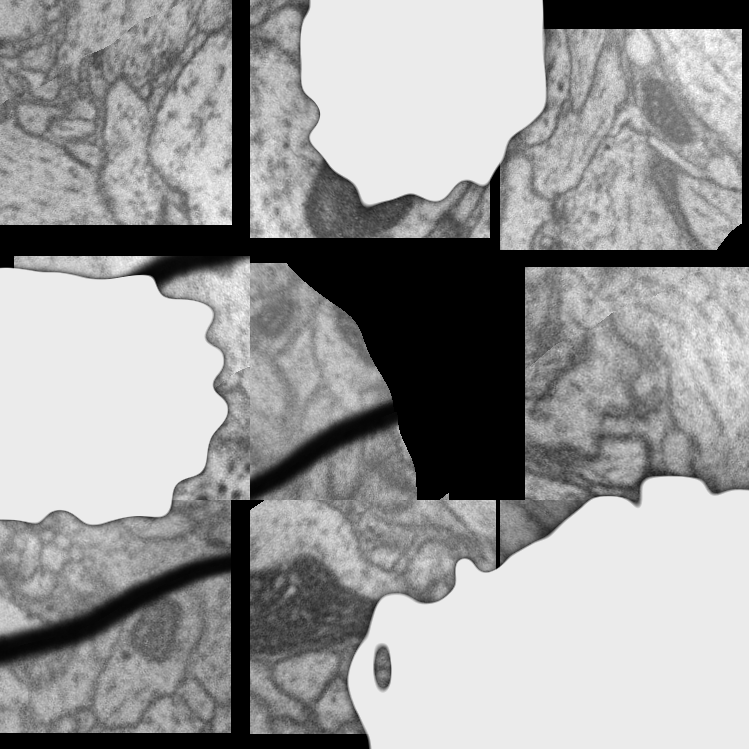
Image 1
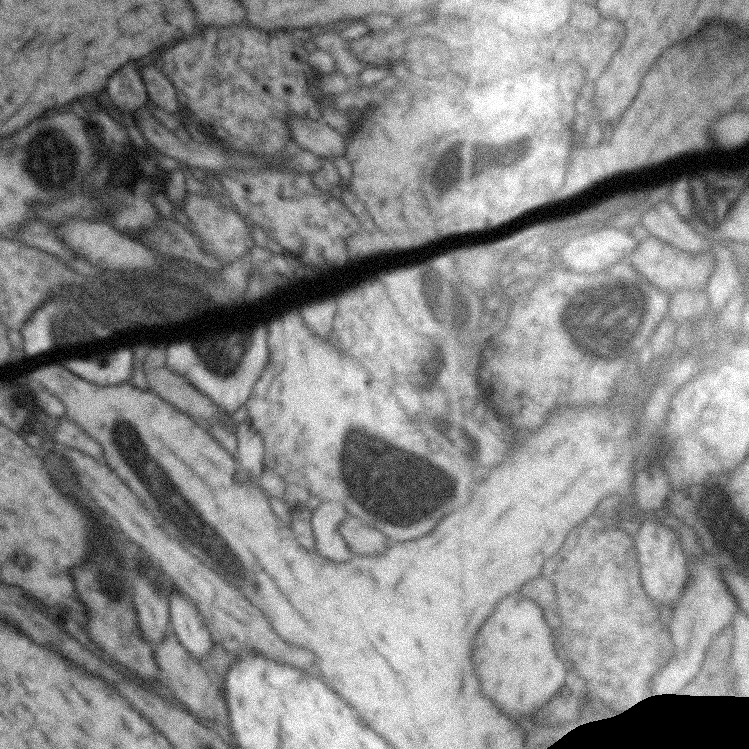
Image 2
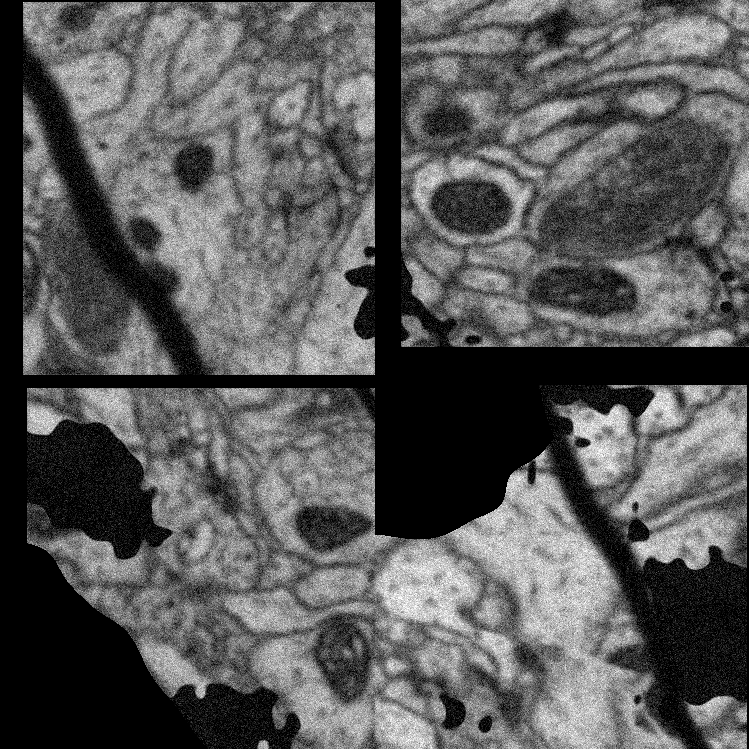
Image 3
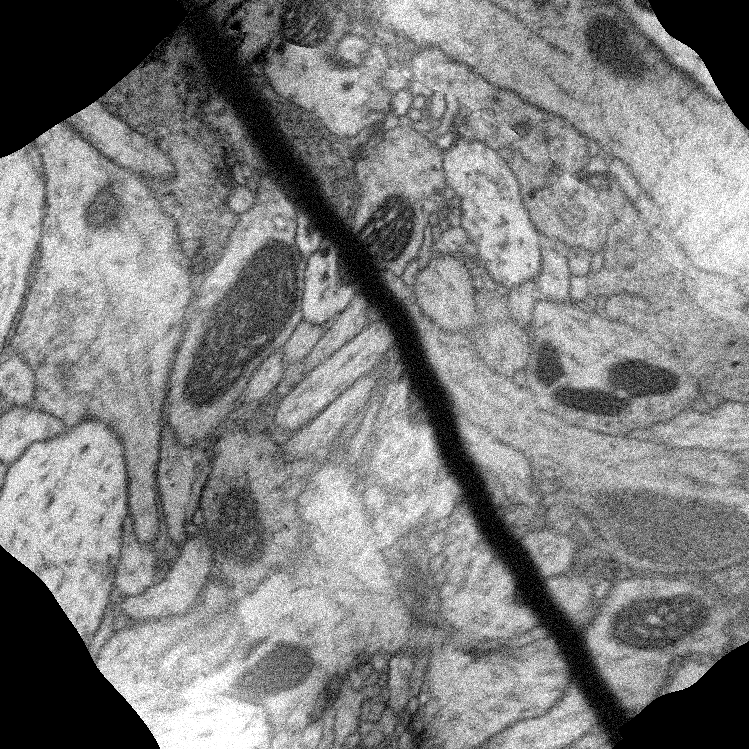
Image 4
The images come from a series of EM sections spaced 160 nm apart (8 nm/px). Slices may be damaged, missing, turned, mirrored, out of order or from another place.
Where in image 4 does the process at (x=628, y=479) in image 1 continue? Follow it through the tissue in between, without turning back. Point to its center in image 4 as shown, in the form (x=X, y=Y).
(x=13, y=432)

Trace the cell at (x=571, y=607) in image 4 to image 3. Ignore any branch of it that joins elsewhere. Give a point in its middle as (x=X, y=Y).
(x=334, y=585)

